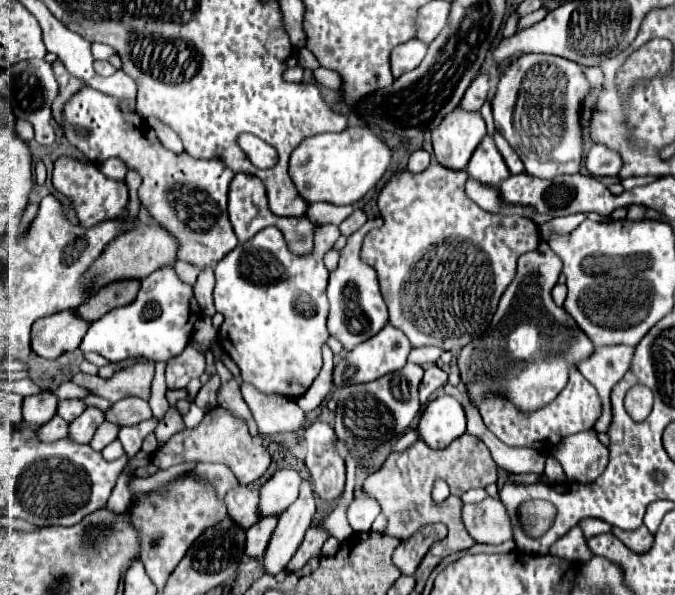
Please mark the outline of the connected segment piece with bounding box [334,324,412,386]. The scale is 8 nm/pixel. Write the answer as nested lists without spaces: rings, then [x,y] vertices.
[[[388,324],[388,326],[384,326],[384,330],[380,330],[380,334],[376,334],[376,338],[362,342],[360,346],[356,346],[356,350],[348,352],[342,358],[342,362],[334,370],[334,384],[346,386],[346,384],[370,382],[370,380],[376,380],[388,372],[400,370],[400,368],[404,368],[410,350],[412,350],[412,344],[408,342],[408,338],[404,338],[404,334],[400,334],[400,330],[396,330],[392,324]]]

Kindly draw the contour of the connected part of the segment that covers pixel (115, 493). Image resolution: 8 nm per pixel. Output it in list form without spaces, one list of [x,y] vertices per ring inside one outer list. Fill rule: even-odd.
[[[126,472],[120,474],[118,484],[116,484],[116,488],[112,490],[112,496],[110,496],[108,504],[106,504],[106,508],[108,508],[110,512],[122,514],[122,512],[128,510],[130,498],[132,498],[132,494],[130,494],[130,490],[128,490],[128,482],[130,482],[132,478],[134,478],[134,474],[126,474]]]

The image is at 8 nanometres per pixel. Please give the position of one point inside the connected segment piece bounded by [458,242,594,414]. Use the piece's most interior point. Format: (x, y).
(525, 355)

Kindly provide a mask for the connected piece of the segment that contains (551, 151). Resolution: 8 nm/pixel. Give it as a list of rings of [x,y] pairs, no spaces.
[[[522,54],[502,74],[496,94],[492,98],[494,124],[508,142],[522,142],[522,162],[530,176],[556,178],[562,174],[576,174],[582,166],[582,124],[580,112],[592,86],[584,76],[584,66],[550,54]]]

